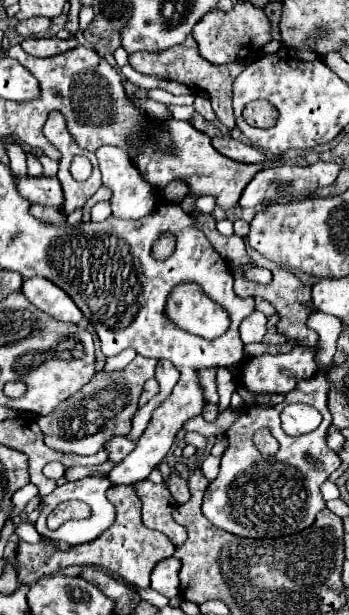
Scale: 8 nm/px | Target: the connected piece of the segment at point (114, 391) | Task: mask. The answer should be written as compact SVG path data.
M138 355L128 367L120 371L96 371L96 375L76 395L60 403L48 417L36 419L44 431L46 445L64 453L94 455L104 449L108 439L116 435L128 435L144 383L154 377L156 363L156 359Z

